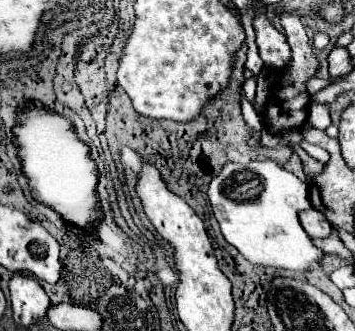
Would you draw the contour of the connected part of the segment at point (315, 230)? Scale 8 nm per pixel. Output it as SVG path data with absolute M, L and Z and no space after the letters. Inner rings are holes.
M306 210L300 216L304 230L312 236L312 238L326 238L332 232L330 222L326 220L326 216L318 210Z

